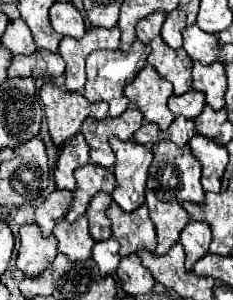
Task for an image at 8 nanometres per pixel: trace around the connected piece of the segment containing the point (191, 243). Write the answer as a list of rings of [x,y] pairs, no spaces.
[[[191,221],[179,237],[179,243],[183,245],[185,253],[187,253],[187,261],[185,267],[189,271],[193,271],[193,265],[197,259],[201,259],[203,255],[207,255],[209,243],[211,243],[211,229],[207,227],[207,223],[201,221]]]

